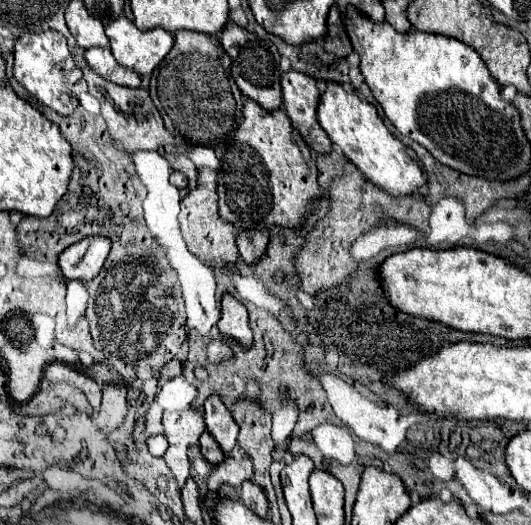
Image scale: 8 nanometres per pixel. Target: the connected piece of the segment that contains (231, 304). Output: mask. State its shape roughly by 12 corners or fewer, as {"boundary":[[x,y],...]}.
{"boundary":[[222,296],[218,330],[246,348],[252,344],[246,306]]}

